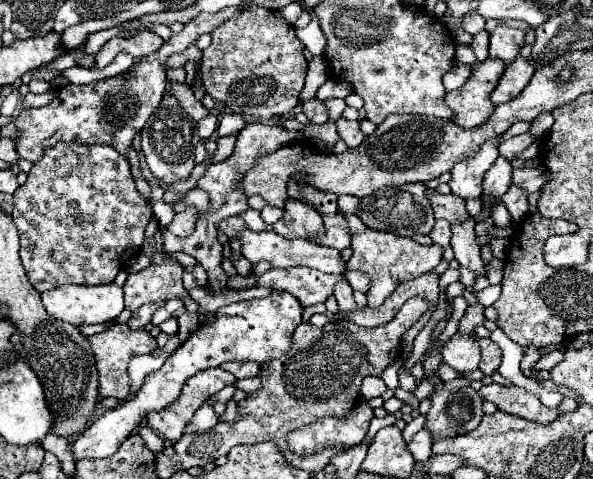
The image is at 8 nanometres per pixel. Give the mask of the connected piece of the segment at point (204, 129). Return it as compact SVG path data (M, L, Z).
M210 114L197 123L197 129L202 139L209 139L217 129L218 119Z

